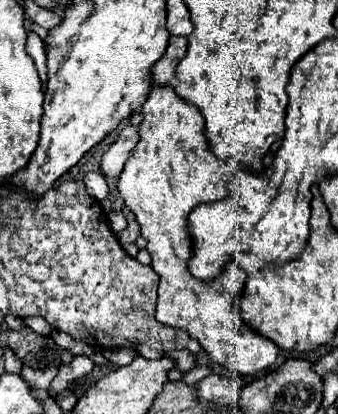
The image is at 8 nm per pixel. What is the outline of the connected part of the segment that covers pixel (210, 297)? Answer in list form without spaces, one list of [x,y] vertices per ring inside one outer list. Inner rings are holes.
[[[171,84],[153,86],[149,92],[149,98],[143,104],[143,122],[139,124],[139,136],[141,138],[135,150],[131,150],[129,160],[125,162],[125,168],[119,176],[117,190],[119,190],[119,196],[123,198],[123,204],[135,214],[135,220],[141,226],[141,236],[147,238],[147,250],[153,258],[151,268],[161,276],[155,318],[161,324],[181,328],[191,338],[197,338],[213,364],[225,366],[227,370],[233,370],[243,376],[267,372],[279,358],[279,348],[271,340],[253,332],[239,314],[237,300],[243,291],[246,279],[243,268],[237,262],[231,262],[221,278],[215,278],[215,282],[207,282],[207,284],[195,280],[187,270],[187,260],[191,258],[191,246],[193,246],[189,232],[187,232],[187,214],[197,204],[221,200],[229,194],[227,184],[225,184],[225,170],[207,146],[205,120],[201,112],[197,110],[197,106],[181,100],[181,96],[175,94]]]

